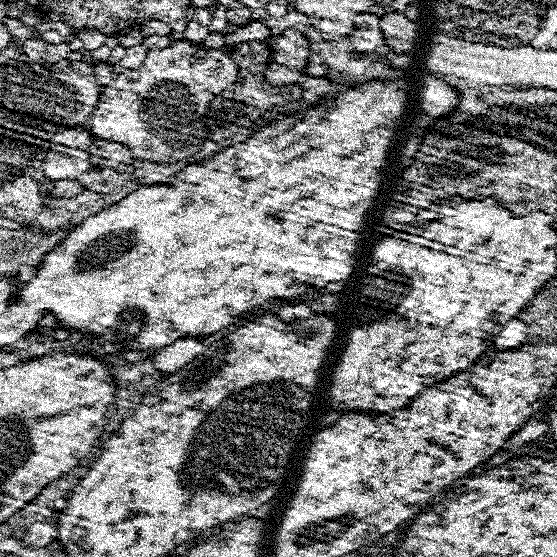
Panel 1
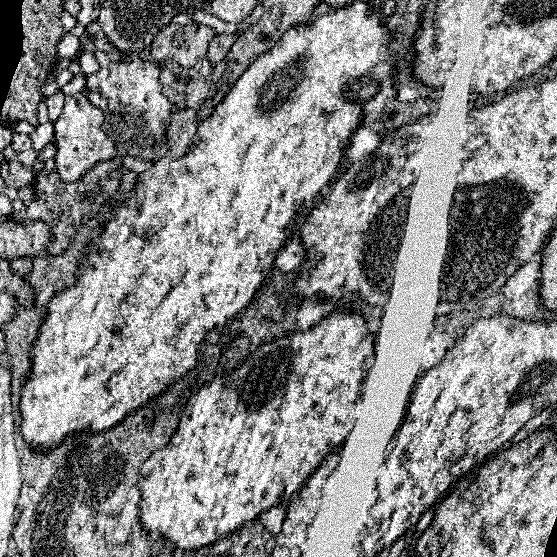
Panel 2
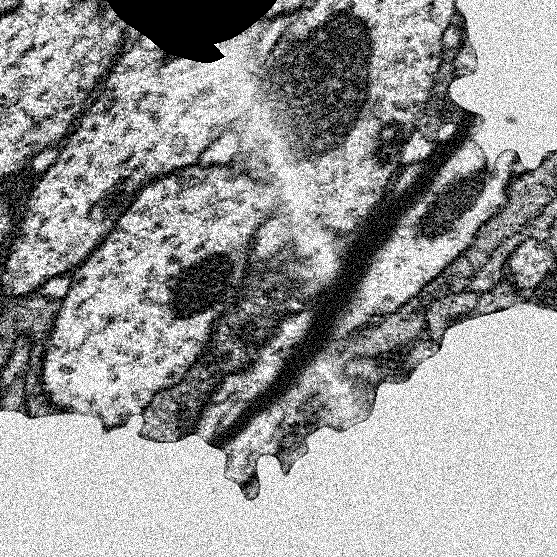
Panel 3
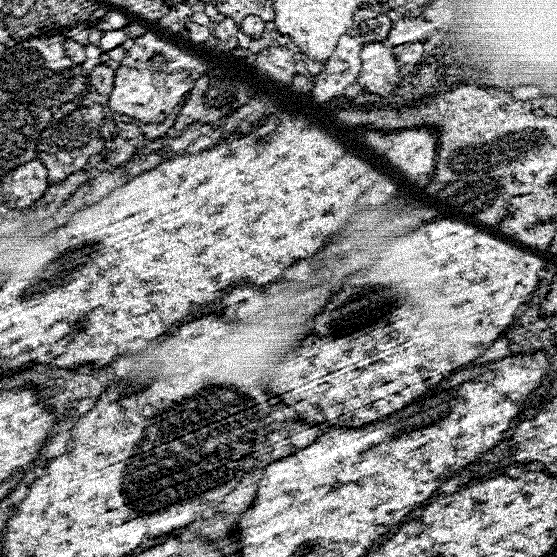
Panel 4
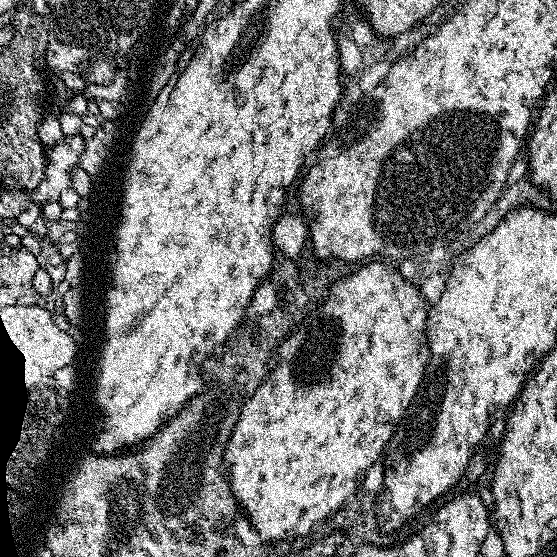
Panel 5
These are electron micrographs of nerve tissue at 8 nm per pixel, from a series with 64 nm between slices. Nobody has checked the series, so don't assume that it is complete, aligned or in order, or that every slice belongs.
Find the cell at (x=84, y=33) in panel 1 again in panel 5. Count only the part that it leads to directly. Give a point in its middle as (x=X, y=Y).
(x=51, y=130)

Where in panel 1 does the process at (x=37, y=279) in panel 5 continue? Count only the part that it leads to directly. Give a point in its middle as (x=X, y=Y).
(x=276, y=9)

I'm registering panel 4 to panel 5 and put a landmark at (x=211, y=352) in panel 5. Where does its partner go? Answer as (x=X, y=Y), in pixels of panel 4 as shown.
(x=347, y=212)

